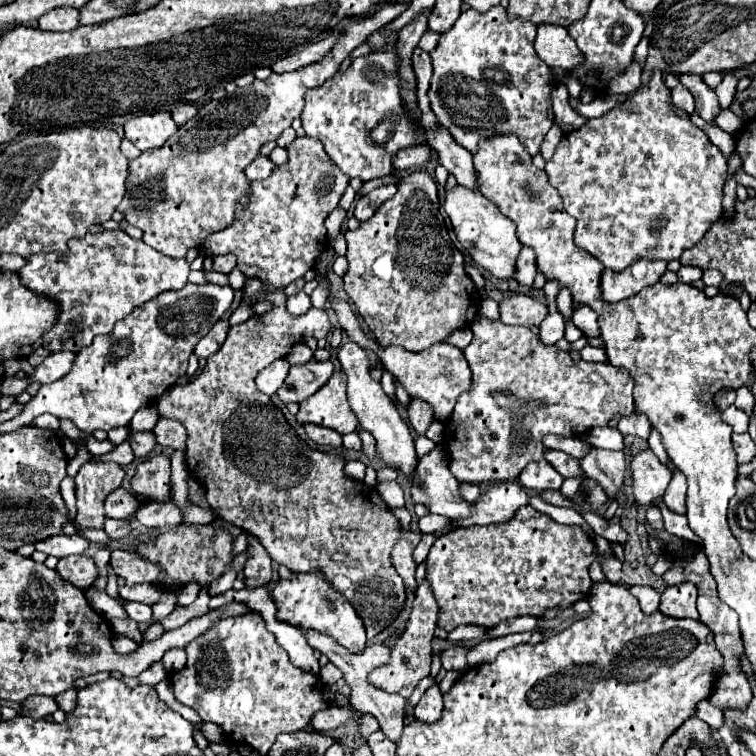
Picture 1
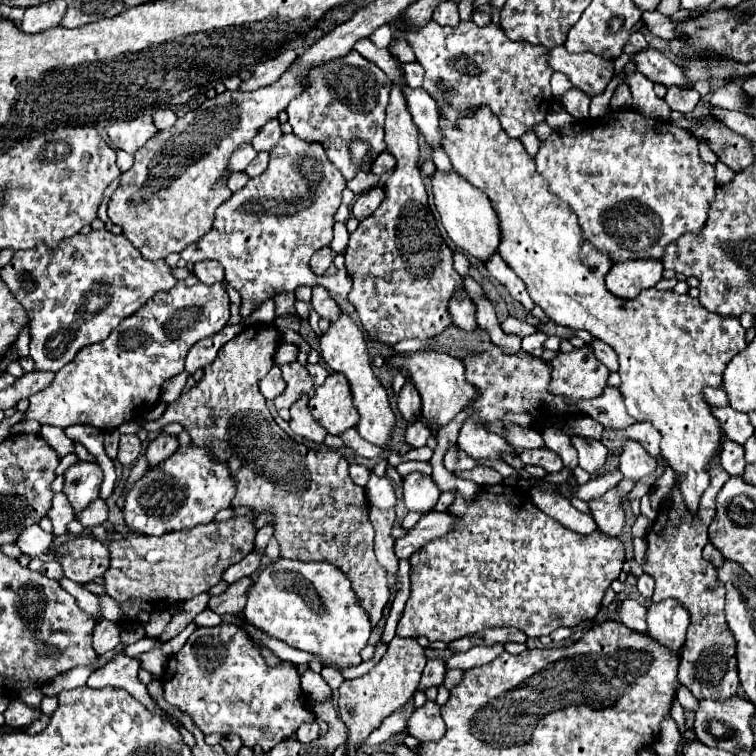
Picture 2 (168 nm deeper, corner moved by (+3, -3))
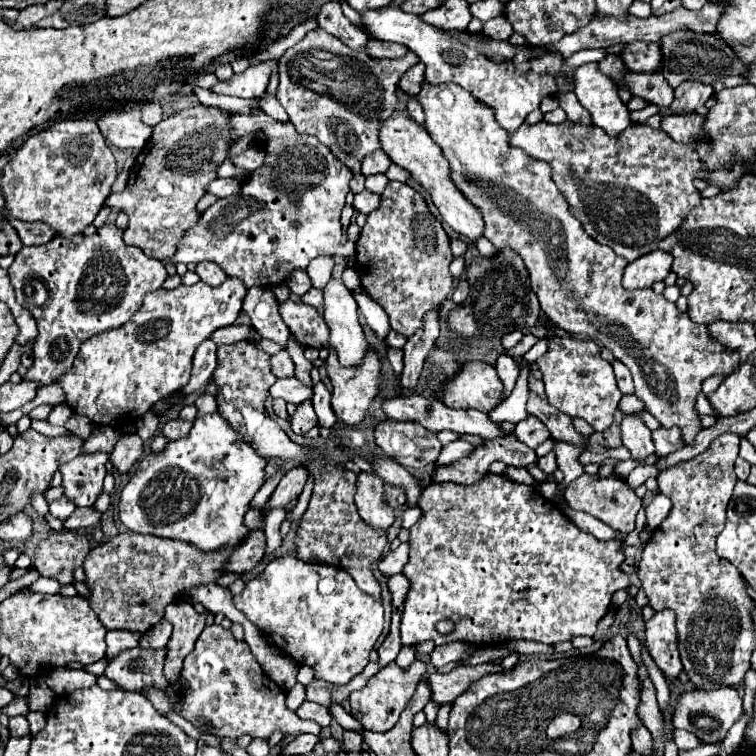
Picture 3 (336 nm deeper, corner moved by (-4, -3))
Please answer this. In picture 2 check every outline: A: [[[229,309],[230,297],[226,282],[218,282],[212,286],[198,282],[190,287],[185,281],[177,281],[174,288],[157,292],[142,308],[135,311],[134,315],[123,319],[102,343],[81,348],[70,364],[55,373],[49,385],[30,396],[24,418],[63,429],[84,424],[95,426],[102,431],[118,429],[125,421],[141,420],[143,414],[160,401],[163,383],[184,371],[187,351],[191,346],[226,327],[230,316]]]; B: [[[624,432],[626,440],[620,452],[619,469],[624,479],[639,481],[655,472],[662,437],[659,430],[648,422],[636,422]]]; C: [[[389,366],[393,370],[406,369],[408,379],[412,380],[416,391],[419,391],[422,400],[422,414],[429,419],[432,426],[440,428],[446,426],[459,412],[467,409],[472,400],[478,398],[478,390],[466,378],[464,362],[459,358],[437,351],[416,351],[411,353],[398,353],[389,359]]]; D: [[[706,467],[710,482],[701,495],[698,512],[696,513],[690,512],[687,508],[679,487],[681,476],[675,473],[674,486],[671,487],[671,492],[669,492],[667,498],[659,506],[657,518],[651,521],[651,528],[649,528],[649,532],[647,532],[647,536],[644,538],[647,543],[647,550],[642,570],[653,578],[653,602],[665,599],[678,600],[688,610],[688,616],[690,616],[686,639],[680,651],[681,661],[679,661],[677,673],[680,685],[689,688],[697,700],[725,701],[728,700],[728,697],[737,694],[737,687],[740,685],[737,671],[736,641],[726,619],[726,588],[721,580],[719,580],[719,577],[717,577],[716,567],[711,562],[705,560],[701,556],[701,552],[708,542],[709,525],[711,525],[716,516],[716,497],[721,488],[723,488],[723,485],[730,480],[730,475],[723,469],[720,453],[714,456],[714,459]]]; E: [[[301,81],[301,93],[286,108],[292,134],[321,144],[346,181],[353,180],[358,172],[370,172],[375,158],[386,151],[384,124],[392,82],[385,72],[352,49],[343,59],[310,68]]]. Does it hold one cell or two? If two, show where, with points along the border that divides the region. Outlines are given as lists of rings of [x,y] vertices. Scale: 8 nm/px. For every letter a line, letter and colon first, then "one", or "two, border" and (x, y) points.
A: one
B: two, border (626, 437), (634, 439), (649, 454), (655, 457)
C: one
D: one
E: one

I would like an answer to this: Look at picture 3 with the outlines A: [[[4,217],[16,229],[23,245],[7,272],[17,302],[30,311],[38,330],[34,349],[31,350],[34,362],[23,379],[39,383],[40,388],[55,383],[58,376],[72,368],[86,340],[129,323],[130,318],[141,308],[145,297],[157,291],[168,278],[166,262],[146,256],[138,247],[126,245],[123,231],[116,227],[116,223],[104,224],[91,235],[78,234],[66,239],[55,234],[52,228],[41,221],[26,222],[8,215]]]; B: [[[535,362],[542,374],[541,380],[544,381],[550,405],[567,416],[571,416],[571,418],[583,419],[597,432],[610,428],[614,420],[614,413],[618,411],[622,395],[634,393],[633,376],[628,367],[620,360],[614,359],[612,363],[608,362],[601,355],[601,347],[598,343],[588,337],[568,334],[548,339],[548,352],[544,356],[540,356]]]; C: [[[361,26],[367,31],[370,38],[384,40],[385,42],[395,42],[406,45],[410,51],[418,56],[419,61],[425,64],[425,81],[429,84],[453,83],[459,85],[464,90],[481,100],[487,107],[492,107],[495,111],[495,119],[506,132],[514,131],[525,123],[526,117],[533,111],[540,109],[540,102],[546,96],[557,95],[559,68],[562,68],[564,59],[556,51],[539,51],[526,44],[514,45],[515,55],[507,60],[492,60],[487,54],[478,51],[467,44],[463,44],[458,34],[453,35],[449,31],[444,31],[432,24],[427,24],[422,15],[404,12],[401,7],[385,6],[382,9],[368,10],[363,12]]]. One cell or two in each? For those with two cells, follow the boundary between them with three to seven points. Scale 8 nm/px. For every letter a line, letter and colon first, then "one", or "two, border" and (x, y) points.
A: two, border (57, 235), (45, 243), (23, 247)
B: two, border (612, 363), (615, 382), (623, 393)
C: one

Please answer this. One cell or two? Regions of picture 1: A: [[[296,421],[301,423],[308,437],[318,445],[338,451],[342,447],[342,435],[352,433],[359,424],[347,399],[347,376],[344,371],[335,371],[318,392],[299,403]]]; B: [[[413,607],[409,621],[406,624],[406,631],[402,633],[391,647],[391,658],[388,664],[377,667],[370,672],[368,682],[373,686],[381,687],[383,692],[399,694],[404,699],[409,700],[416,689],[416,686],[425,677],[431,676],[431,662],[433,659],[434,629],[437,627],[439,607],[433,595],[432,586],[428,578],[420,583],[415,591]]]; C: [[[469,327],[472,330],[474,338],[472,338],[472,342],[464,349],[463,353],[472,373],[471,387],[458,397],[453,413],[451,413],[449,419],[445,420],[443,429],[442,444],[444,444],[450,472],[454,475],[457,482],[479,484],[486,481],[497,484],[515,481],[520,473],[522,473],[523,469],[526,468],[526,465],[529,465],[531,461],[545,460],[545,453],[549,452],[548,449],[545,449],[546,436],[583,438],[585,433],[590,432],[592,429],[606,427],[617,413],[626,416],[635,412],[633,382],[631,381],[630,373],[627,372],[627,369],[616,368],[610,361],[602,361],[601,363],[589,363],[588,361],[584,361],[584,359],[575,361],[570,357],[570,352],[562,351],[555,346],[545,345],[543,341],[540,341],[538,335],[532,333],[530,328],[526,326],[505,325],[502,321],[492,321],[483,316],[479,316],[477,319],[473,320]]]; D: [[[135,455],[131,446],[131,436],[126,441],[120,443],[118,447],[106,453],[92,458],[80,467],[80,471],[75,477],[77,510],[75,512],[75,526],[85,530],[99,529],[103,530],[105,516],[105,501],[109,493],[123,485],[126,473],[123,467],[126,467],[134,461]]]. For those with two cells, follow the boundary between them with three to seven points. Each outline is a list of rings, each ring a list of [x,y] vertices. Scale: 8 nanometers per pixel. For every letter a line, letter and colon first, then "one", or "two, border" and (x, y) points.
A: two, border (303, 425), (312, 423), (327, 426), (341, 436)
B: one
C: one
D: two, border (89, 461), (111, 460), (117, 462), (122, 467)

